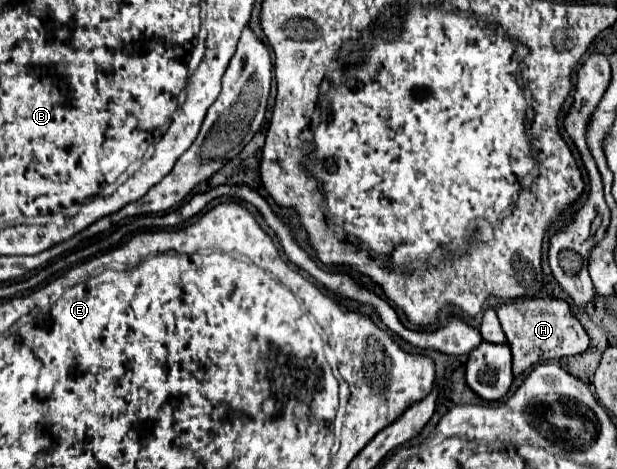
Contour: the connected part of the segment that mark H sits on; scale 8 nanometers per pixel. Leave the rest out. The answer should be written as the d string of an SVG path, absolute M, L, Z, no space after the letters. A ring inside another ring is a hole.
M523 298L497 308L501 328L513 354L513 374L521 376L527 368L545 360L581 354L589 348L589 336L561 298Z

